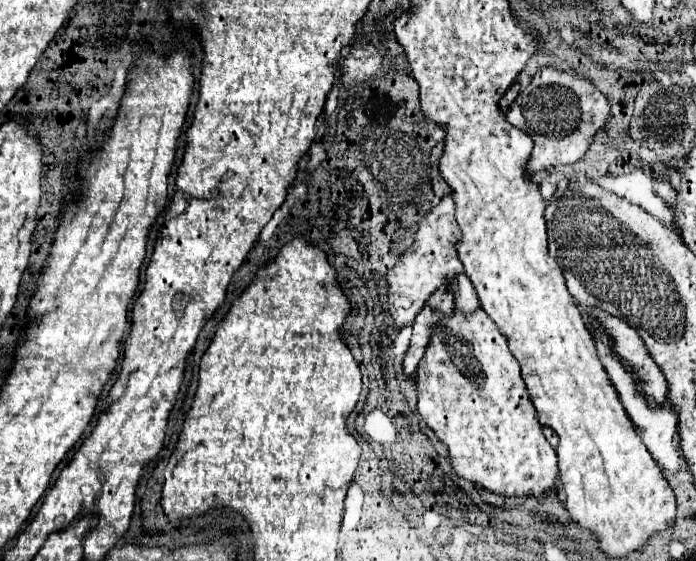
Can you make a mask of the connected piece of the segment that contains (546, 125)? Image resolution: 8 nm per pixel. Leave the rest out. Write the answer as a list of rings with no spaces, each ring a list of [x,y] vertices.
[[[552,66],[540,68],[532,82],[510,104],[506,114],[512,126],[528,132],[534,140],[534,148],[524,170],[528,174],[536,174],[550,166],[574,164],[576,160],[580,160],[592,136],[604,126],[608,110],[608,100],[580,74],[560,72]]]

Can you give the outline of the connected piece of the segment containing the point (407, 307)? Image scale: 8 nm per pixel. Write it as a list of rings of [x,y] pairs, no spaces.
[[[444,196],[442,202],[434,206],[420,222],[414,246],[400,258],[396,268],[388,272],[388,284],[390,284],[388,302],[396,326],[412,322],[416,314],[424,308],[432,292],[436,292],[440,286],[448,284],[452,278],[464,272],[464,266],[458,258],[458,242],[460,242],[460,226],[454,216],[454,202],[452,196]]]

